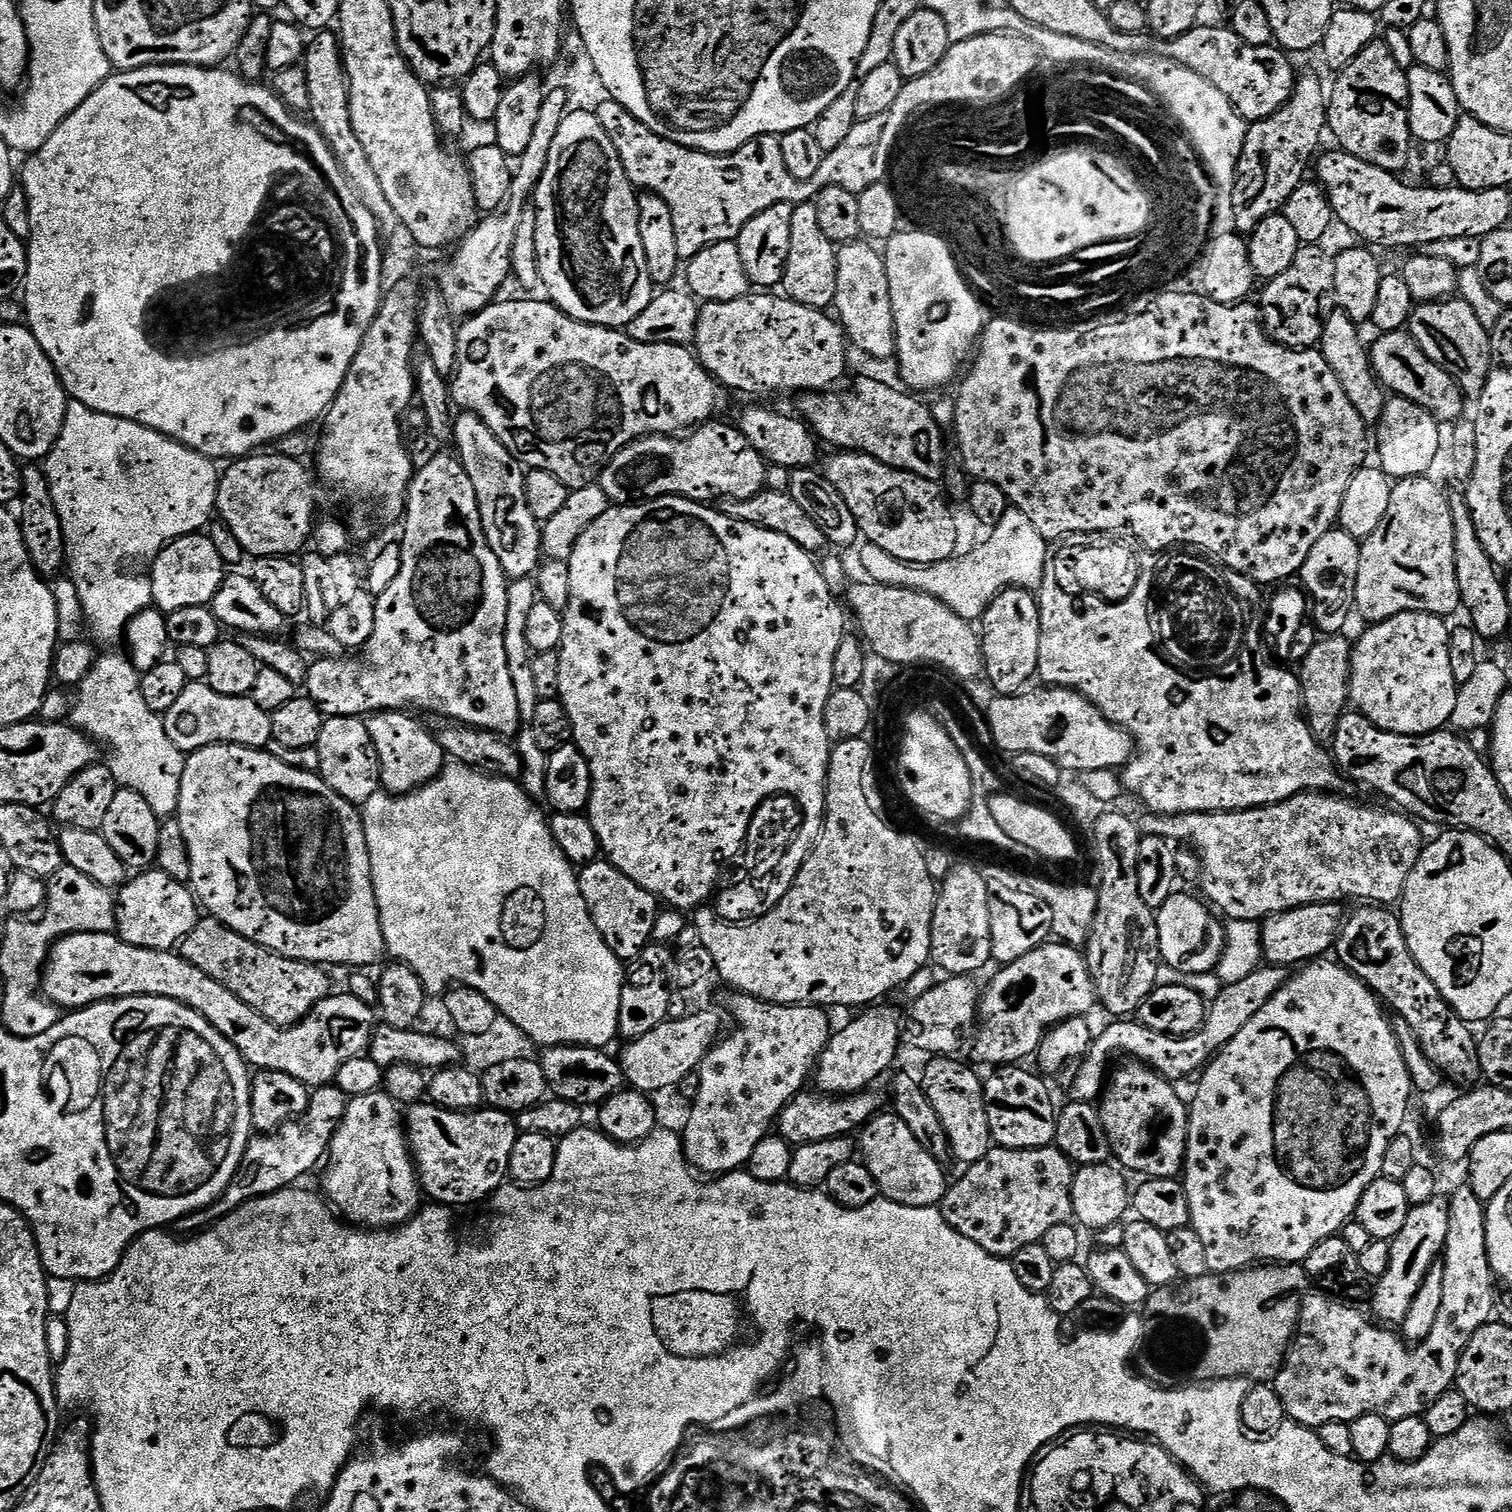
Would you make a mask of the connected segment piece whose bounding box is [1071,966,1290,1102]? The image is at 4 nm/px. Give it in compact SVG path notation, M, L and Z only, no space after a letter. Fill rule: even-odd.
M1259 966L1252 972L1243 973L1222 988L1218 999L1211 1001L1197 1031L1186 1036L1158 1033L1157 1030L1148 1029L1132 1018L1117 1019L1101 1036L1099 1033L1093 1039L1087 1056L1079 1061L1080 1069L1072 1080L1071 1099L1076 1102L1096 1102L1101 1099L1102 1089L1106 1084L1106 1073L1109 1071L1108 1059L1115 1052L1125 1052L1128 1055L1125 1057L1147 1064L1159 1076L1165 1076L1173 1082L1181 1082L1180 1080L1186 1079L1187 1076L1195 1077L1220 1049L1232 1041L1234 1034L1238 1034L1238 1030L1242 1030L1242 1026L1246 1026L1246 1022L1250 1022L1250 1018L1254 1018L1254 1014L1258 1014L1258 1010L1262 1010L1262 1006L1266 1006L1266 1002L1270 1002L1274 994L1278 994L1278 990L1282 990L1289 978L1289 969L1284 966Z

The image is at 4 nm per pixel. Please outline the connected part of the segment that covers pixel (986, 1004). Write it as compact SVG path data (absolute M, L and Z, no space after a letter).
M1056 940L1042 944L1016 959L1003 965L990 982L987 990L979 999L978 1029L974 1036L974 1056L976 1059L992 1064L988 1066L1012 1066L1021 1063L1022 1059L1039 1051L1044 1035L1051 1027L1056 1027L1063 1020L1075 1019L1087 1015L1097 1005L1096 984L1089 972L1085 955L1077 947Z

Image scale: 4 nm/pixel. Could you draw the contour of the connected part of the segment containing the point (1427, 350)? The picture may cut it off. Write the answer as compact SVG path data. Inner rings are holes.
M1449 298L1417 303L1406 328L1418 342L1426 358L1442 366L1442 370L1446 370L1446 374L1454 378L1469 401L1479 400L1492 365L1492 338L1489 329L1478 322L1474 310L1470 310L1464 299Z

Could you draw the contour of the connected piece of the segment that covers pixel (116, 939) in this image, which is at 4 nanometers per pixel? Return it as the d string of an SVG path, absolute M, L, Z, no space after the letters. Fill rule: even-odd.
M75 932L57 940L50 948L47 961L42 969L42 992L48 1000L61 1010L89 1008L102 1000L119 1000L121 996L153 996L154 998L170 998L174 1002L186 1005L190 1010L202 1014L206 1022L222 1038L226 1038L242 1054L242 1058L253 1069L265 1072L281 1072L290 1074L290 1078L298 1078L298 1082L315 1090L328 1086L335 1081L342 1062L350 1062L350 1058L363 1056L369 1051L373 1041L374 1029L378 1019L372 1011L373 1005L359 1001L349 994L329 994L322 1002L318 1002L310 1010L310 1014L289 1028L280 1028L274 1022L262 1018L238 994L230 994L222 982L214 982L210 974L202 974L198 966L186 962L186 958L175 951L159 952L142 946L130 946L119 935L112 932Z

